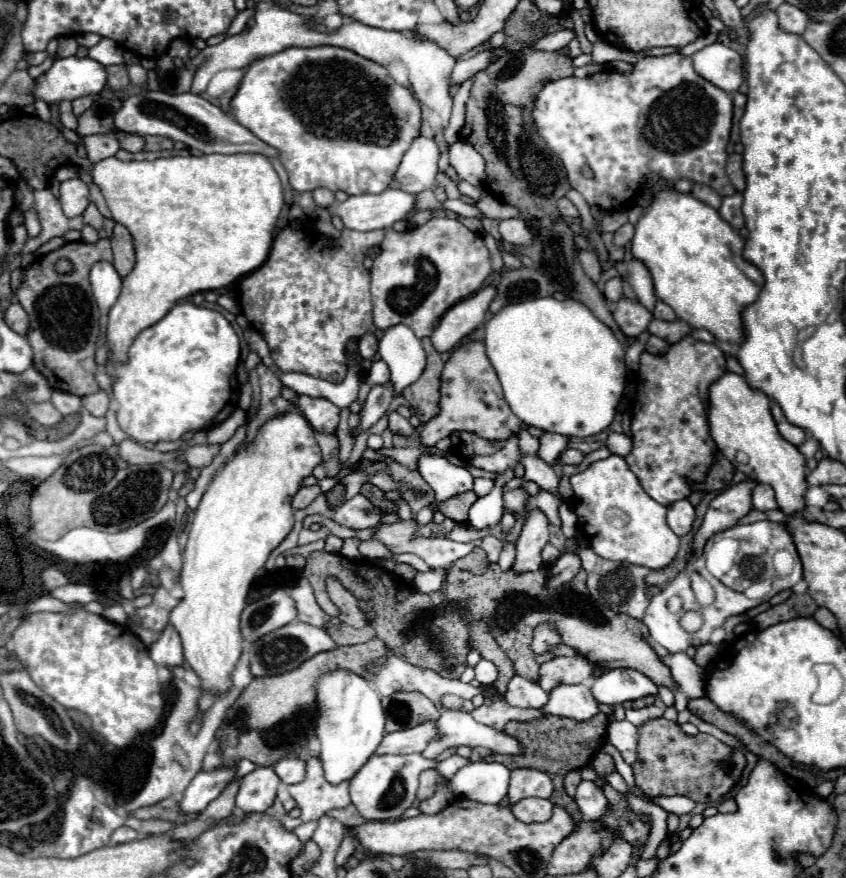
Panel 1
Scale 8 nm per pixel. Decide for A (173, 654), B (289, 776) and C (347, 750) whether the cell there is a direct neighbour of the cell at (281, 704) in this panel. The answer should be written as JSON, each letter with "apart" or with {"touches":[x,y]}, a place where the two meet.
{"A":"apart","B":{"touches":[281,759]},"C":{"touches":[325,674]}}

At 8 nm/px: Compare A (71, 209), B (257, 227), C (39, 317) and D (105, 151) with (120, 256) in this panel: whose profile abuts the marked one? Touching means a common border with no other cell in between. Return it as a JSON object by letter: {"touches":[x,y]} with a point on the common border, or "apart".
{"A":"apart","B":{"touches":[133,244]},"C":{"touches":[112,251]},"D":"apart"}

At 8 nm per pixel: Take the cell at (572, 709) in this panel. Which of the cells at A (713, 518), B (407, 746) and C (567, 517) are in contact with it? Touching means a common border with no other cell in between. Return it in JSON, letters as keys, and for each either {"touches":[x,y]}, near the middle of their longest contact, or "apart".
{"A":"apart","B":"apart","C":"apart"}

